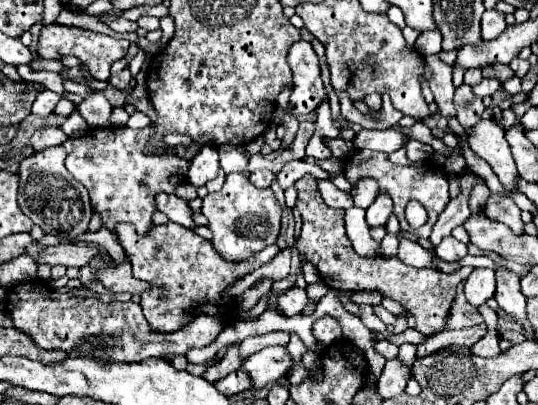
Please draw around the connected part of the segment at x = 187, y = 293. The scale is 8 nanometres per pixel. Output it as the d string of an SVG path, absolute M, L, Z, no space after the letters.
M173 222L165 226L153 226L147 236L139 236L131 224L119 224L117 236L123 250L131 258L133 276L137 280L149 282L151 286L149 292L141 294L141 308L149 326L157 332L179 330L201 314L219 318L221 322L231 322L237 314L237 300L227 298L227 288L231 288L239 278L271 262L279 252L279 248L273 244L253 254L249 260L227 262L209 240Z

